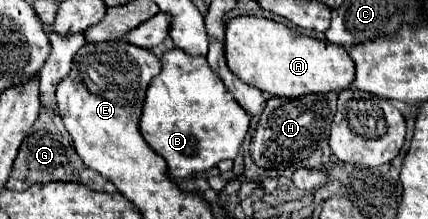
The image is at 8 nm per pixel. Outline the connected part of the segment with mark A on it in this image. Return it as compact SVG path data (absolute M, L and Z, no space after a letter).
M235 17L227 23L225 55L229 69L247 85L275 97L343 91L355 81L355 63L343 47L297 33L263 17Z

